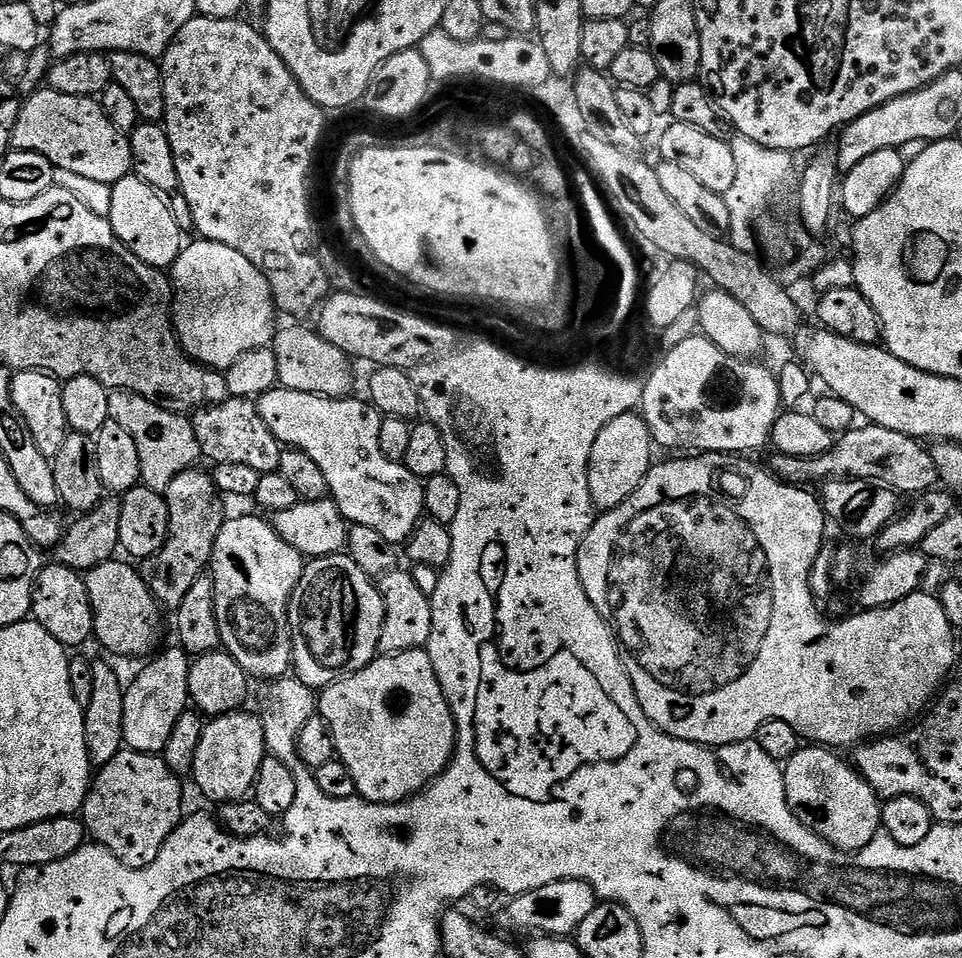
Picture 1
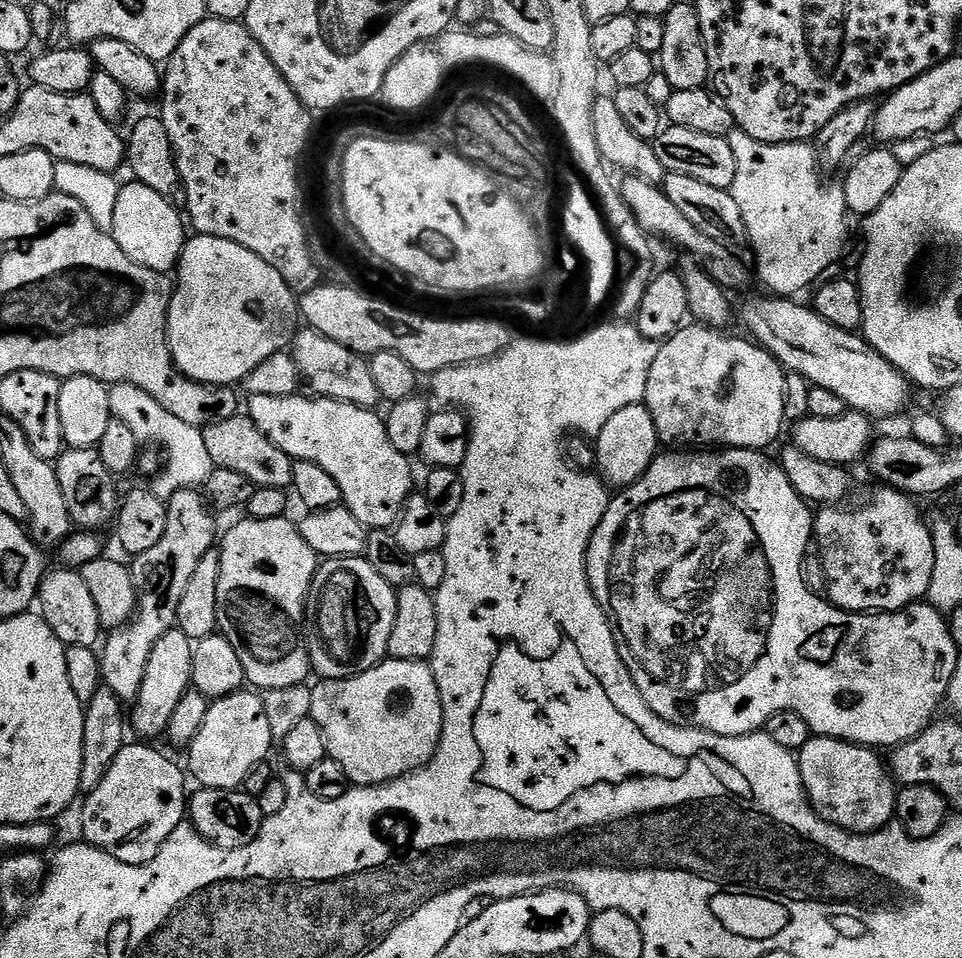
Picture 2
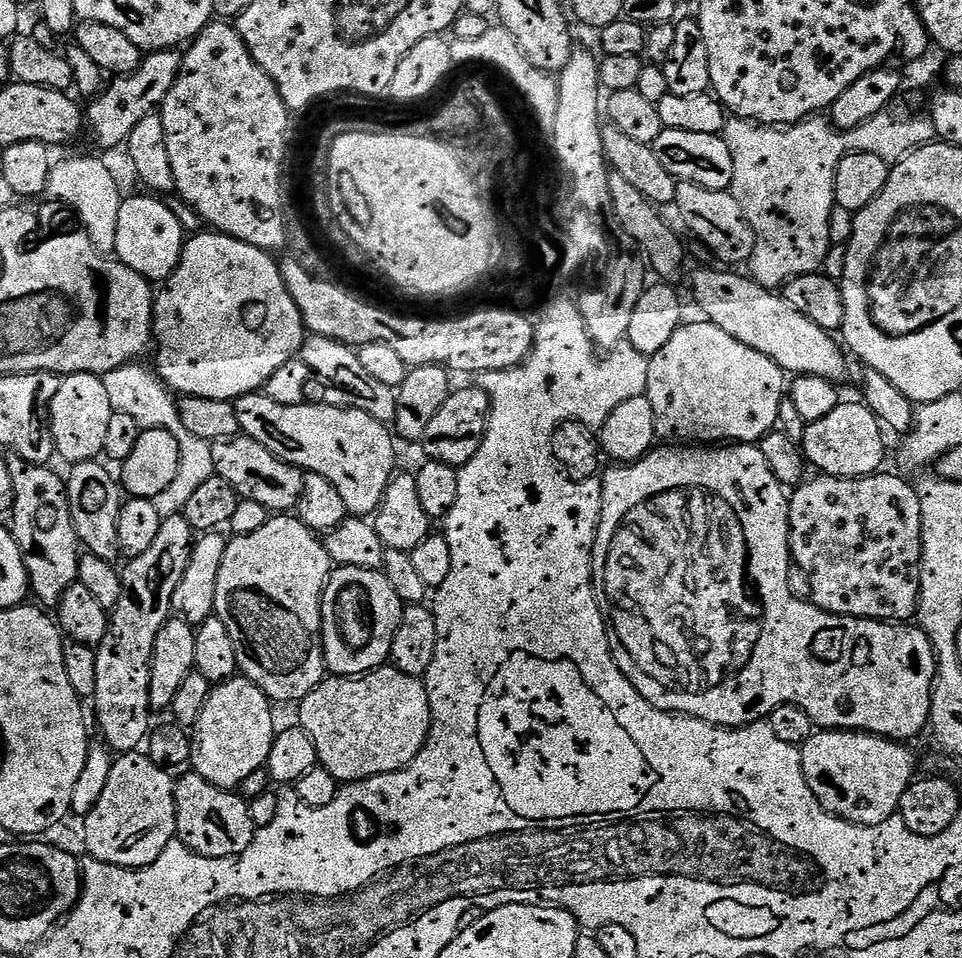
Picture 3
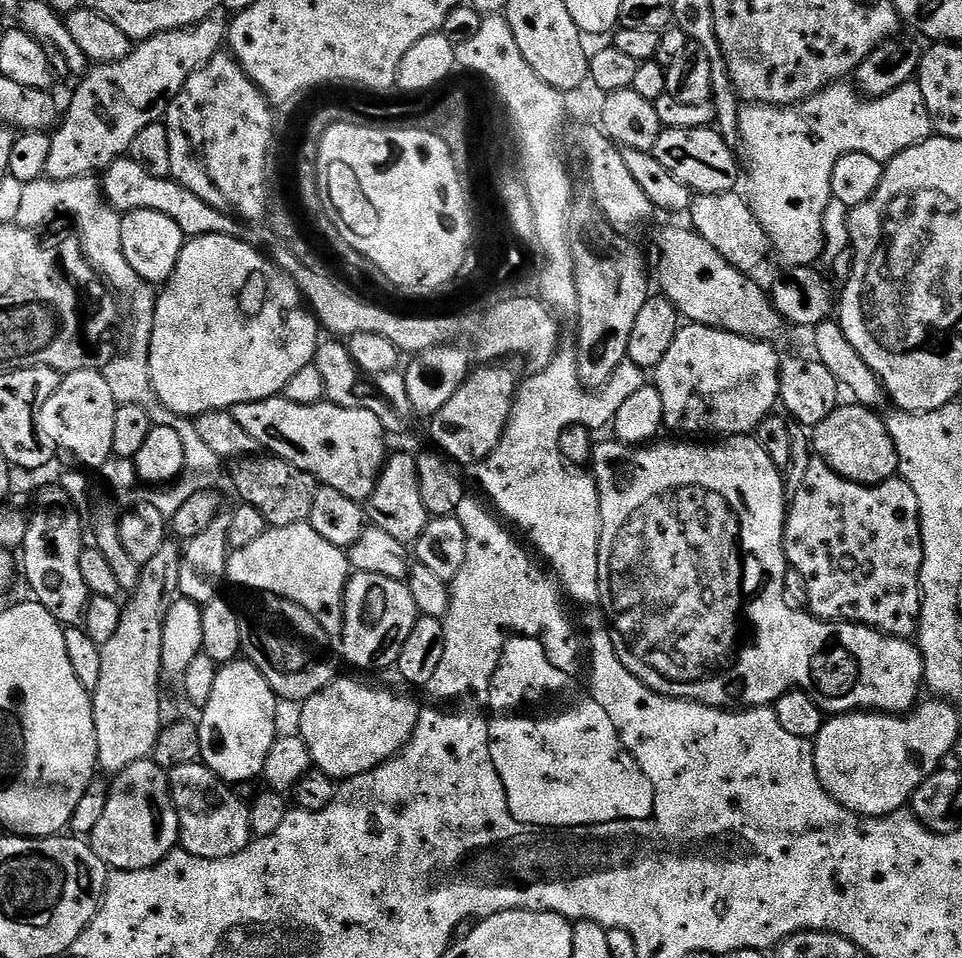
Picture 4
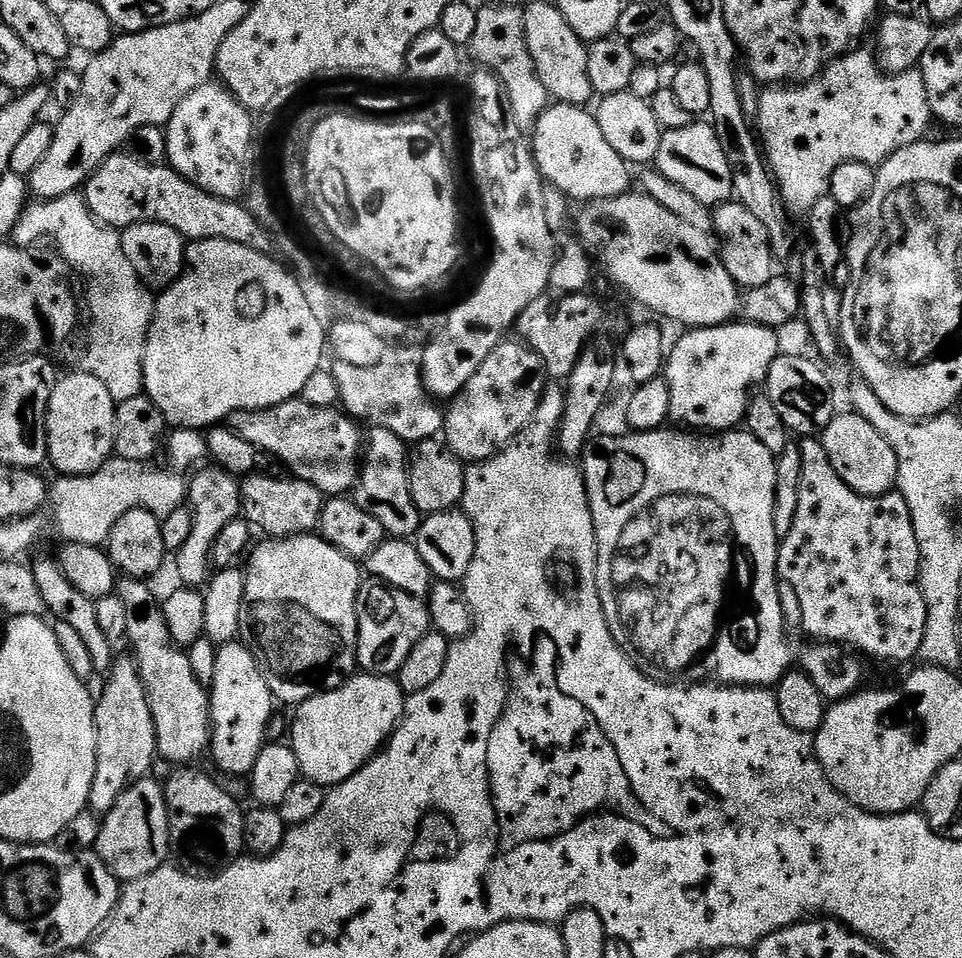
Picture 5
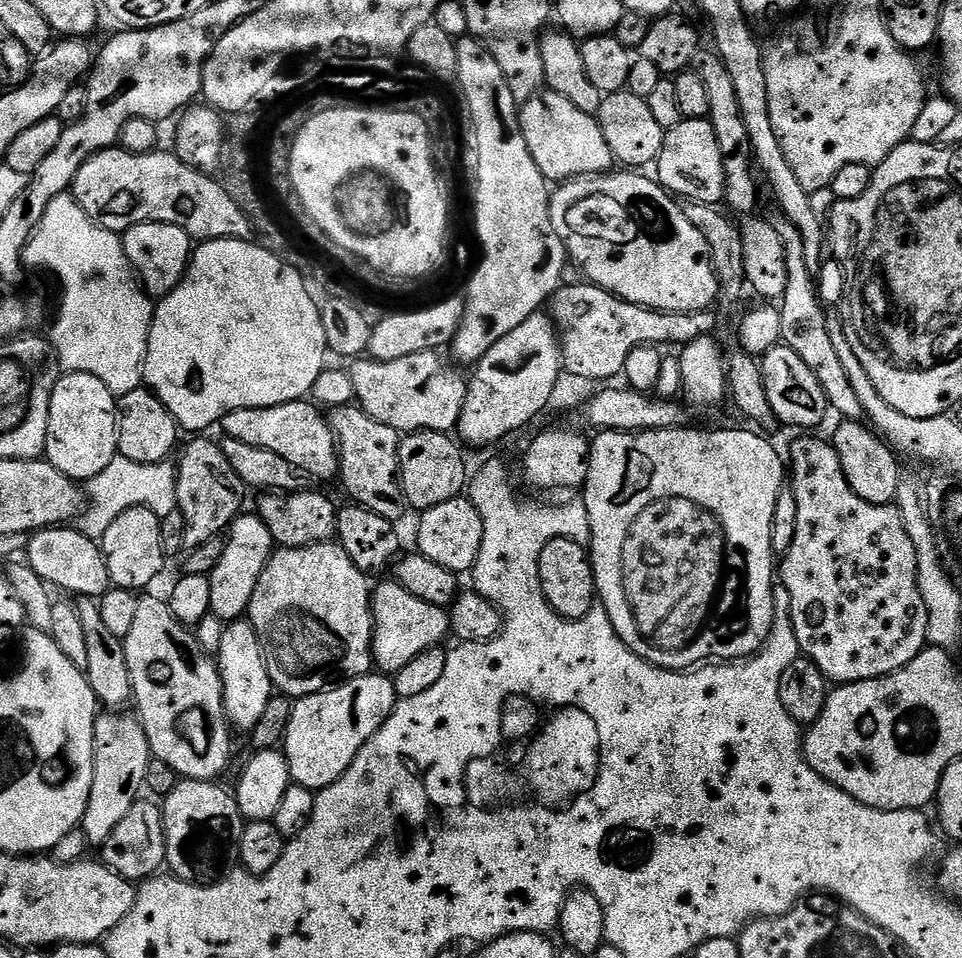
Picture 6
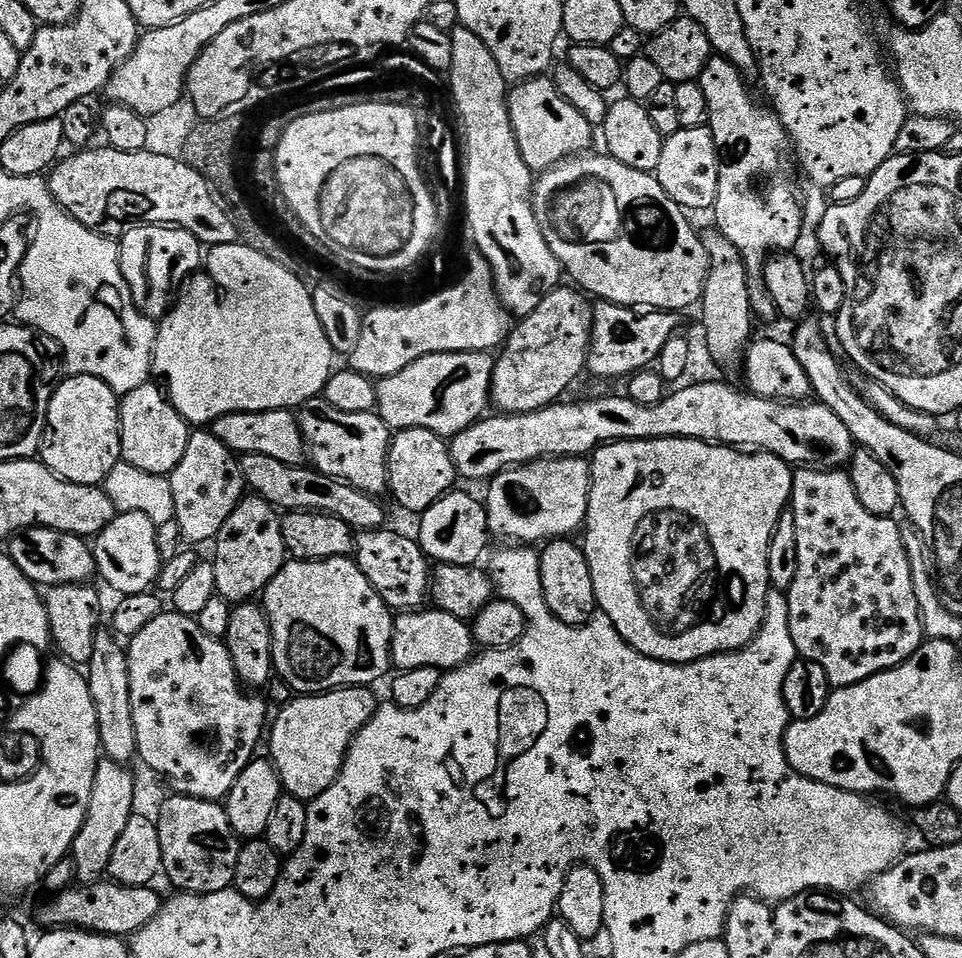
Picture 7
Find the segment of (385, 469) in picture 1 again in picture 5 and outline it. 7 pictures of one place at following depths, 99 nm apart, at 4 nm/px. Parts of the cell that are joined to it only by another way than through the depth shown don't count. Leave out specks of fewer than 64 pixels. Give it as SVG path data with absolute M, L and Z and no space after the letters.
M297 398L257 412L236 412L230 426L261 453L277 456L295 479L310 482L325 497L343 496L356 487L362 467L361 425L343 411L315 408Z

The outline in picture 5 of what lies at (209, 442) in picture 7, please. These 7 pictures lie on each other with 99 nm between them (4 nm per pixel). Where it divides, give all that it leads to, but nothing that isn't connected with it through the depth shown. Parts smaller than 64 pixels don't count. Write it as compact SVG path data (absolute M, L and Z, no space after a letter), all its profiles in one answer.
M200 466L191 473L188 486L187 503L193 516L193 530L190 538L183 542L180 549L174 553L176 572L180 575L179 583L197 590L203 589L214 575L212 566L212 551L214 538L222 534L222 530L230 522L234 522L242 512L240 503L240 480L231 476L225 468Z

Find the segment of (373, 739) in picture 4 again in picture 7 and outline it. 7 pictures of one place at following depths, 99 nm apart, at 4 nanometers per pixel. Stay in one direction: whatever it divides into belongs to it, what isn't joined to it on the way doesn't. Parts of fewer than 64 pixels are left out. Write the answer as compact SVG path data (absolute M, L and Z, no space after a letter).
M368 686L333 688L331 692L300 694L270 724L272 753L280 783L287 795L305 802L317 800L338 778L352 739L372 720L378 699Z

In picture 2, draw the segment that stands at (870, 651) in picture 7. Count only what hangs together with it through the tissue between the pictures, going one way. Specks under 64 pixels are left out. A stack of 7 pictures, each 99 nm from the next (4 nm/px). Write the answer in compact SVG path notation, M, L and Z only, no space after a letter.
M876 486L869 500L857 508L824 506L814 516L814 548L824 571L824 592L829 604L841 612L879 614L902 612L923 601L930 590L930 574L934 574L934 542L932 529L920 518L913 497L887 486Z

